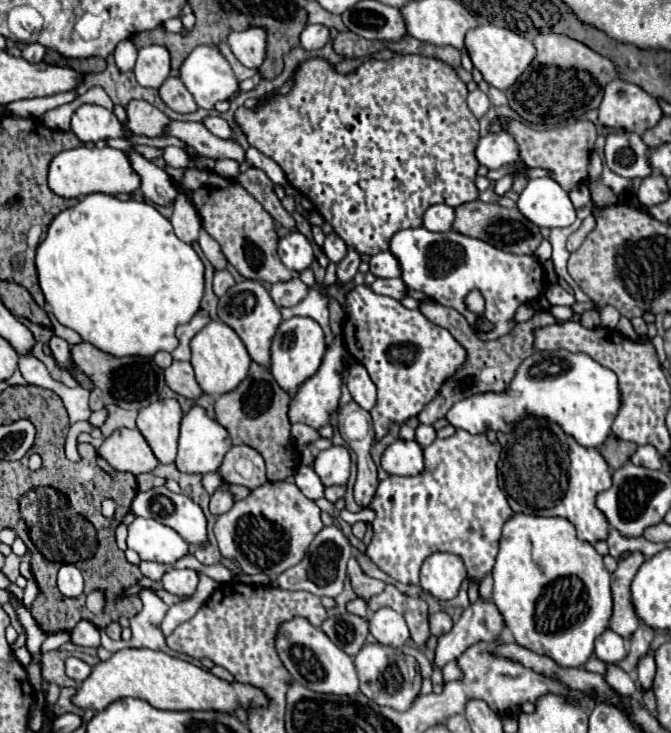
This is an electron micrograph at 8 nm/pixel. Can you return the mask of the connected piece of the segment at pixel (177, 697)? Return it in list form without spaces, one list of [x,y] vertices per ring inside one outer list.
[[[121,649],[113,653],[107,661],[99,661],[91,675],[79,683],[75,695],[71,697],[73,705],[81,709],[101,711],[109,703],[121,697],[137,697],[153,705],[155,709],[169,709],[169,711],[225,711],[233,713],[239,705],[241,707],[259,707],[267,703],[267,697],[261,689],[243,683],[227,683],[217,679],[213,673],[195,667],[187,661],[175,659],[161,651],[153,649]]]

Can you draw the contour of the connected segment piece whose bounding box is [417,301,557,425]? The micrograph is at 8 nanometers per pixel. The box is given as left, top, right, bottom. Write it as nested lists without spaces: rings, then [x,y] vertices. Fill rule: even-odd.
[[[423,303],[423,315],[433,321],[435,325],[441,325],[443,329],[447,329],[455,341],[465,347],[467,351],[467,359],[465,359],[465,365],[461,365],[461,369],[457,369],[457,373],[453,373],[453,377],[445,379],[437,397],[433,401],[429,401],[429,405],[425,405],[425,409],[417,415],[419,423],[423,425],[433,425],[433,421],[445,417],[445,413],[461,399],[465,397],[471,397],[471,395],[477,395],[477,393],[487,393],[487,391],[493,391],[493,393],[503,393],[511,379],[515,377],[519,365],[535,351],[533,347],[533,341],[535,341],[535,331],[545,327],[545,325],[553,325],[557,323],[557,319],[549,313],[549,311],[537,311],[529,321],[525,323],[517,323],[511,333],[507,333],[505,337],[499,337],[499,339],[493,339],[493,341],[483,341],[479,339],[471,325],[465,321],[465,317],[461,313],[457,313],[455,309],[451,307],[443,307],[439,303]],[[499,369],[503,369],[503,373],[499,373]]]

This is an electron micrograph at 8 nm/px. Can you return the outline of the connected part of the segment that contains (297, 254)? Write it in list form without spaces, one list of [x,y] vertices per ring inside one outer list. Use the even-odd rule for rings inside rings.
[[[297,231],[297,233],[285,235],[279,241],[279,257],[287,269],[301,273],[313,263],[313,249],[307,237]]]

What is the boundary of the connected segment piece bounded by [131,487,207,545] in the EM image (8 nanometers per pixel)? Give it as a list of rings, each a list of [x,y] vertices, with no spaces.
[[[167,487],[139,491],[131,503],[131,513],[143,519],[155,519],[175,529],[187,543],[203,545],[207,541],[207,521],[197,503]]]

